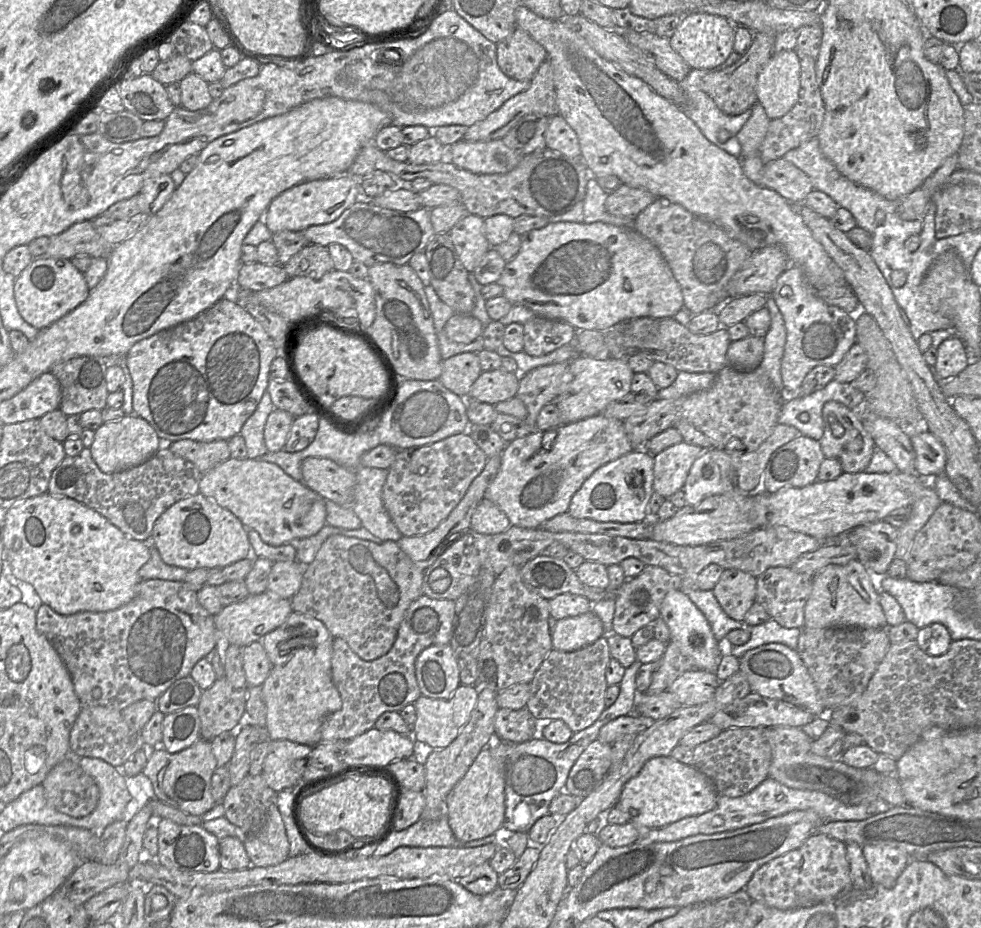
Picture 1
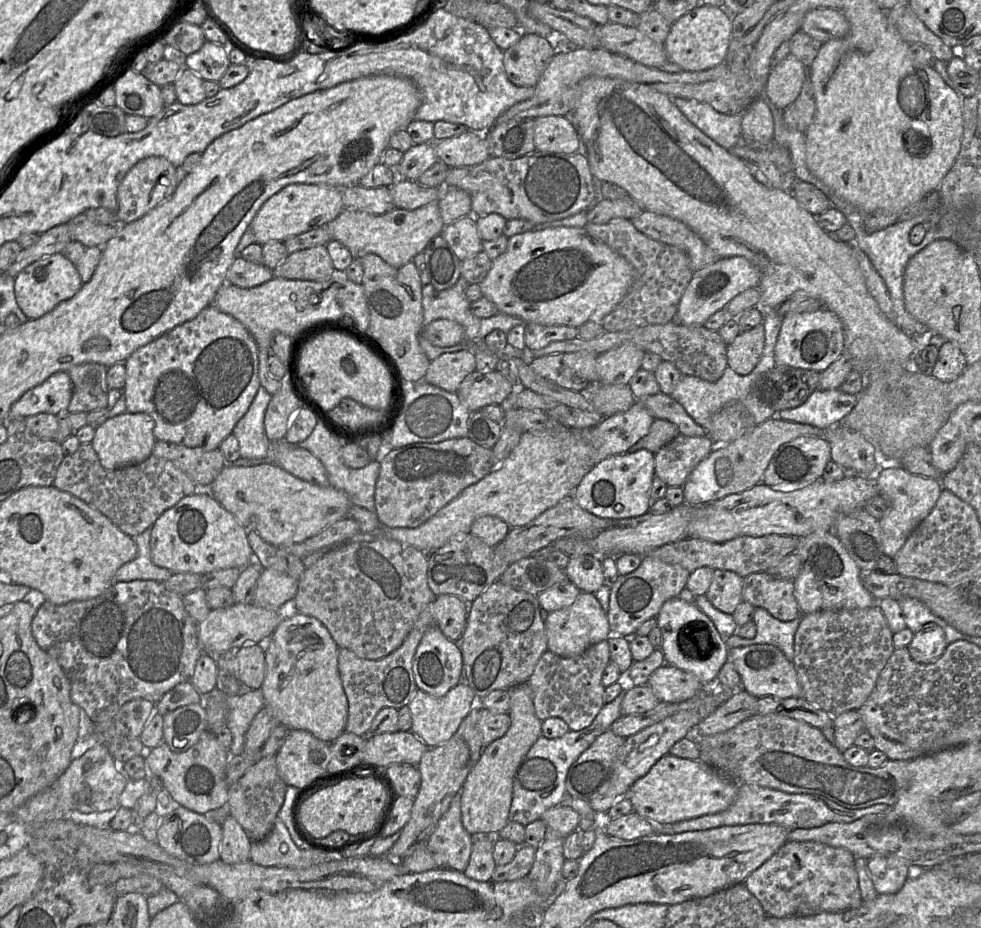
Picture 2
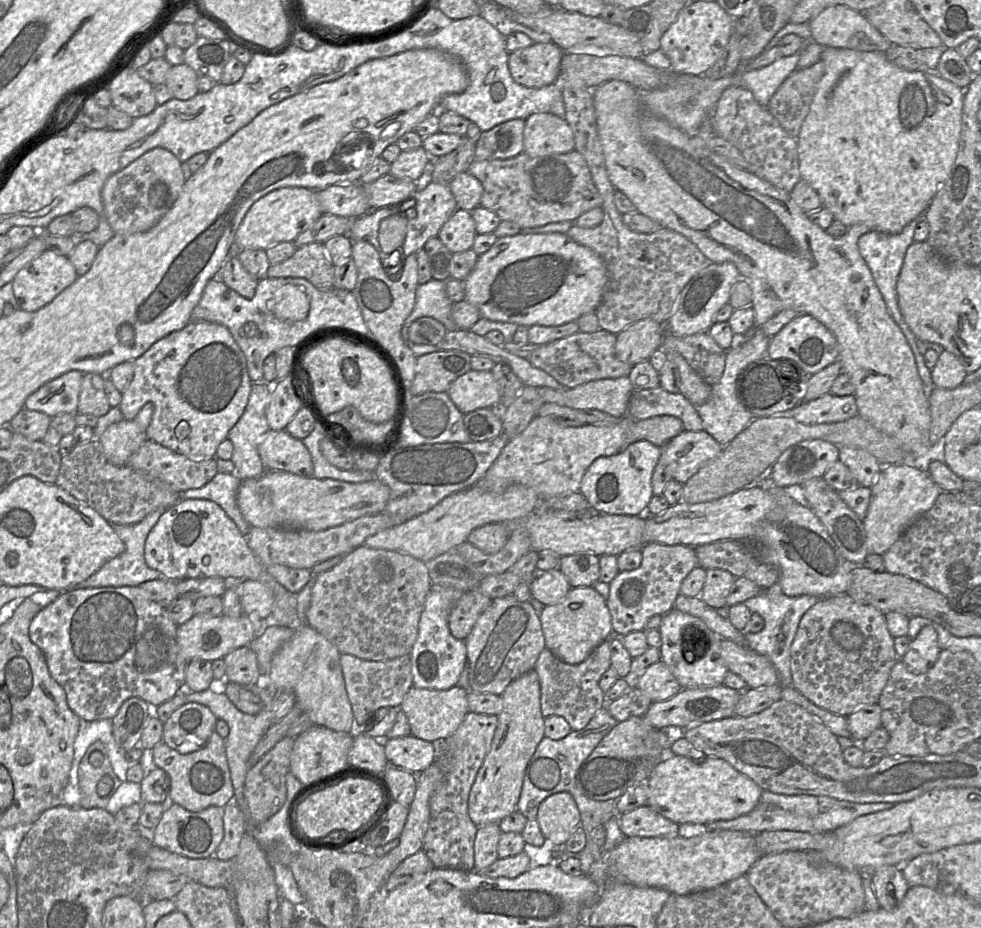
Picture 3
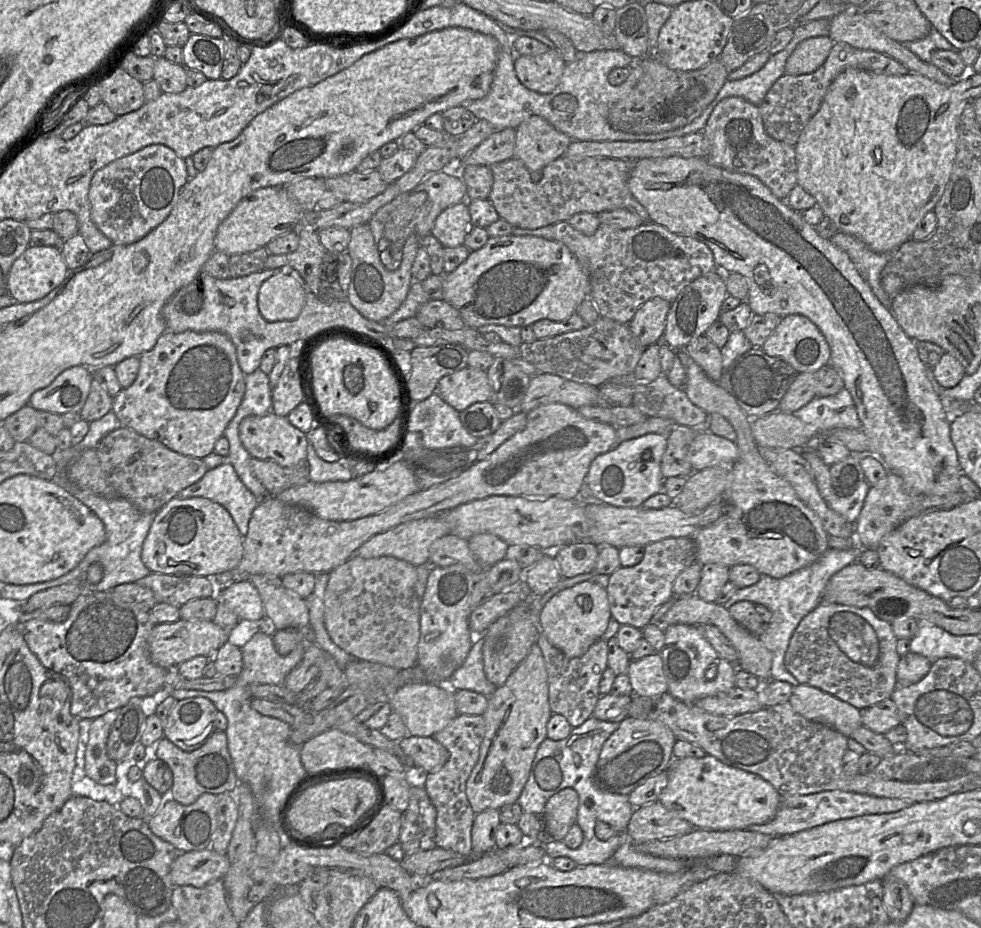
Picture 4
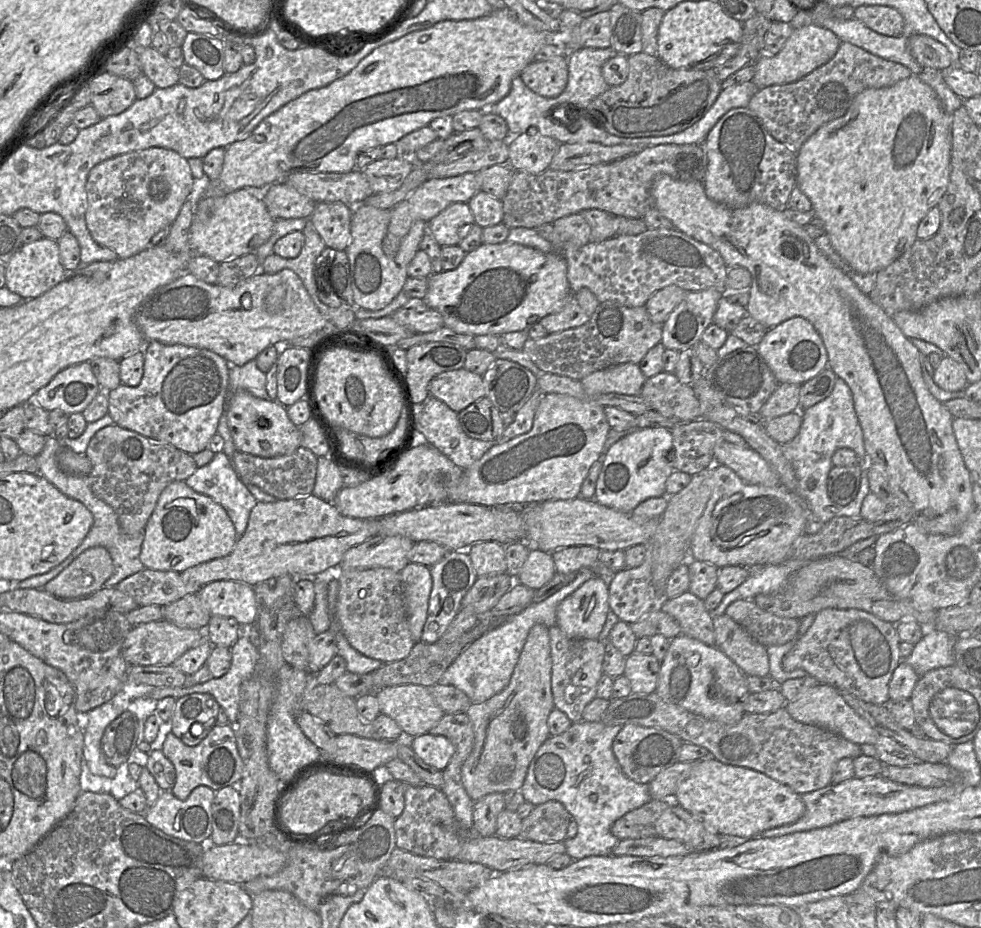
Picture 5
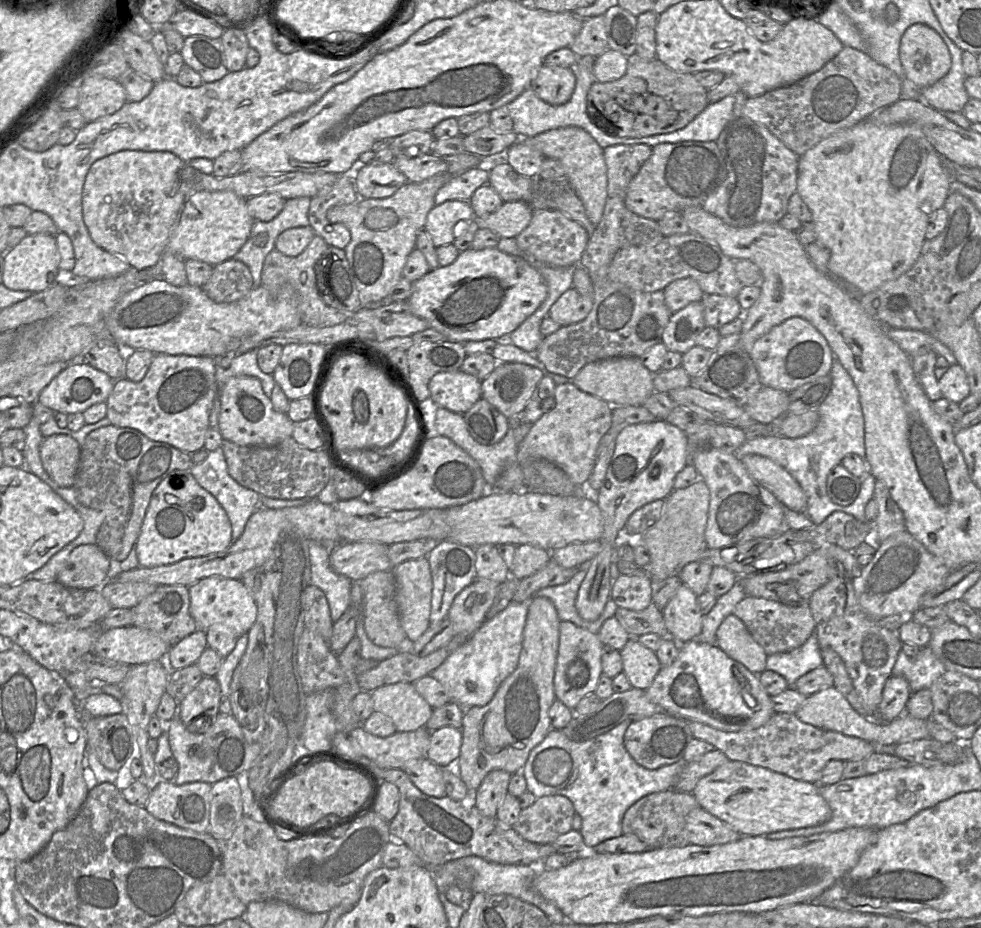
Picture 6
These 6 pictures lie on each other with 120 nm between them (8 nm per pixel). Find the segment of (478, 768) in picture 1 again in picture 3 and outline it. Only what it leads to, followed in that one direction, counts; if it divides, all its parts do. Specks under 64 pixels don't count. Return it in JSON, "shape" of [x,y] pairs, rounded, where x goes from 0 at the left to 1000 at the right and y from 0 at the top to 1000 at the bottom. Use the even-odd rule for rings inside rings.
{"shape":[[[543,721],[523,733],[511,748],[512,765],[508,781],[477,859],[477,878],[486,890],[509,886],[526,873],[536,827],[548,802],[556,794],[551,767],[549,728]]]}

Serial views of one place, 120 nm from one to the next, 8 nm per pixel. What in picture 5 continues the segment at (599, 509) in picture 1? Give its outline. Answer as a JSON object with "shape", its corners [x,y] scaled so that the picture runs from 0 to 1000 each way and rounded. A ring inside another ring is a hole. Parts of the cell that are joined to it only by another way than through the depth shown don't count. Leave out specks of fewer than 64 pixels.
{"shape":[[[677,460],[649,462],[634,471],[620,484],[617,491],[608,519],[607,539],[616,545],[625,547],[634,553],[643,554],[643,552],[659,538],[676,534],[679,529],[679,518],[687,508],[684,497],[680,496],[681,487],[684,489],[685,486],[685,467],[683,462]]]}

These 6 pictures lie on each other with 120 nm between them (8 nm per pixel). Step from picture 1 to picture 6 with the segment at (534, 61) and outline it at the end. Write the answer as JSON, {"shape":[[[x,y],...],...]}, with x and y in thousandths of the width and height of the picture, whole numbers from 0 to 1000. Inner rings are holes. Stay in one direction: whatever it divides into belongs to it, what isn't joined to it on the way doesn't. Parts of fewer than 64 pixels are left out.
{"shape":[[[554,70],[545,80],[540,95],[546,102],[562,113],[574,113],[585,99],[587,83],[580,72]]]}

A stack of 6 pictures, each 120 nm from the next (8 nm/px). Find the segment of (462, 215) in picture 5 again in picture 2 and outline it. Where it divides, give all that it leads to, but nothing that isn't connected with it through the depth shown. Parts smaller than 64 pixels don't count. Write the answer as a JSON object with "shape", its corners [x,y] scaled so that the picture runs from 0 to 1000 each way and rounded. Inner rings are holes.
{"shape":[[[482,232],[471,234],[455,242],[450,253],[470,282],[492,270],[492,260],[488,255],[485,234]]]}

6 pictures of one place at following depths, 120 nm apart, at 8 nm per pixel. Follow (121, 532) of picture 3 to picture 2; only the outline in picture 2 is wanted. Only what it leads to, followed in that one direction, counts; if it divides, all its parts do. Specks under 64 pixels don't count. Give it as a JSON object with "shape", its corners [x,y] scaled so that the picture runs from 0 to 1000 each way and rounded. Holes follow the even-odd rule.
{"shape":[[[156,567],[150,569],[145,575],[134,579],[141,591],[140,600],[123,610],[116,622],[117,627],[133,627],[138,625],[156,625],[167,627],[175,621],[169,612],[159,610],[154,602],[154,575]]]}

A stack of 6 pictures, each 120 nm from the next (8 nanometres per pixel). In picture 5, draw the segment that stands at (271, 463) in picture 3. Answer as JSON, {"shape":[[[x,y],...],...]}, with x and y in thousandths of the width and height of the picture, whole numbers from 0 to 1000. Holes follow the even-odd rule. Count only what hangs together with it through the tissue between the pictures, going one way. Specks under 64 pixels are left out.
{"shape":[[[250,421],[233,425],[231,455],[241,486],[267,494],[296,490],[306,481],[306,463],[295,452],[293,440],[282,432],[264,430]]]}

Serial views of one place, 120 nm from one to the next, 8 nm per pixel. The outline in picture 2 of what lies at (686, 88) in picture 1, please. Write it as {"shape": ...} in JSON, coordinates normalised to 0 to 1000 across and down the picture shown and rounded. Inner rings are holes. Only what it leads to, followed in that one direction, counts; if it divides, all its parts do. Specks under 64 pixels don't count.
{"shape":[[[689,105],[685,108],[704,133],[732,156],[744,161],[757,152],[755,143],[757,122],[737,123],[724,112],[708,107]]]}

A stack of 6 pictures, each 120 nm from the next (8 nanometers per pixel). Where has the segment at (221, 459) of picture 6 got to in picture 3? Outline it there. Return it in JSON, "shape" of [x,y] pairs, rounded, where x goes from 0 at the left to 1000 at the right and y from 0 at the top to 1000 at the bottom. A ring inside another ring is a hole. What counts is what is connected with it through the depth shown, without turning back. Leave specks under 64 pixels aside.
{"shape":[[[221,510],[203,527],[194,527],[183,533],[188,538],[210,538],[222,543],[240,564],[246,575],[252,578],[256,567],[251,563],[242,544],[242,530],[246,517],[240,510]]]}

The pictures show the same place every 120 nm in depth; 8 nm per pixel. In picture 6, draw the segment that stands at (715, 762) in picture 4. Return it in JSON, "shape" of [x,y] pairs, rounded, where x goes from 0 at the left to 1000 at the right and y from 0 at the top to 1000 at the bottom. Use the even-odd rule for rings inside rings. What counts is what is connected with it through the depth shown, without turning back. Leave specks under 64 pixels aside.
{"shape":[[[743,819],[716,837],[705,857],[714,871],[742,888],[755,901],[777,901],[796,894],[832,890],[844,885],[848,878],[836,856],[835,845],[811,841],[755,820]]]}

